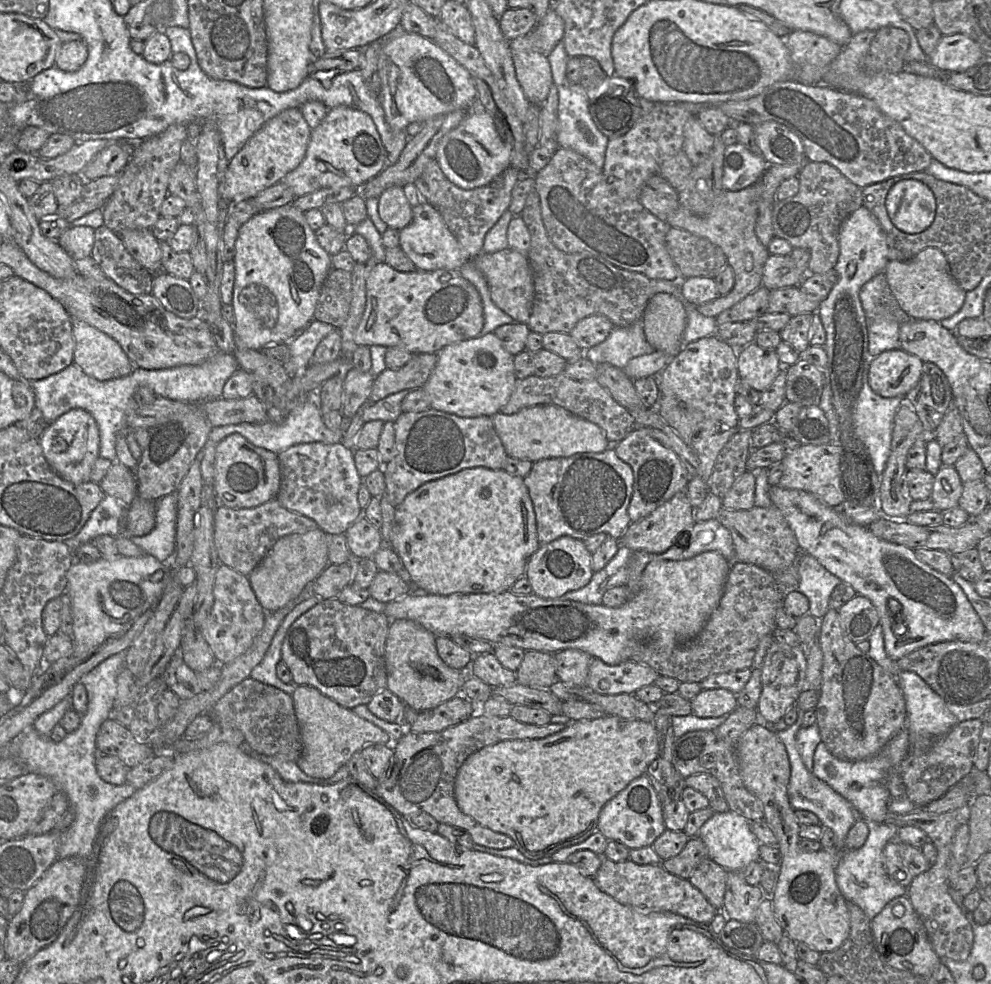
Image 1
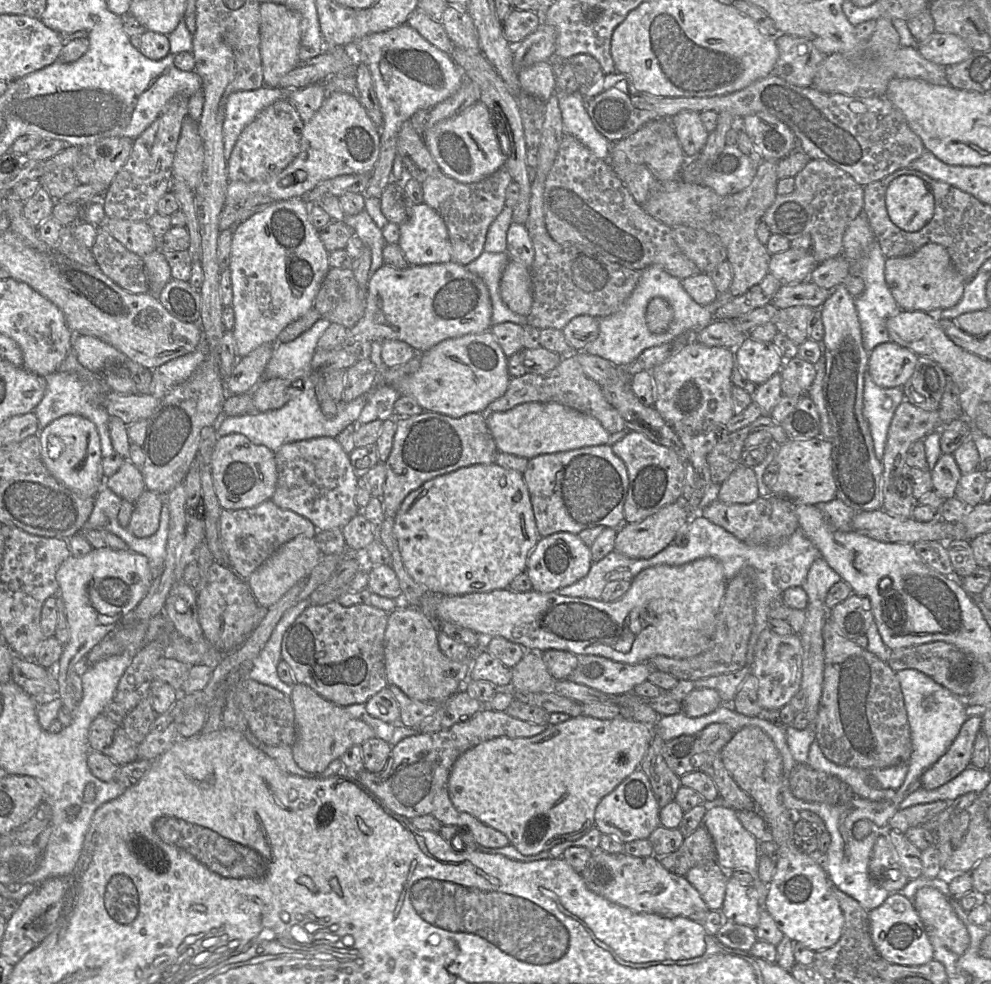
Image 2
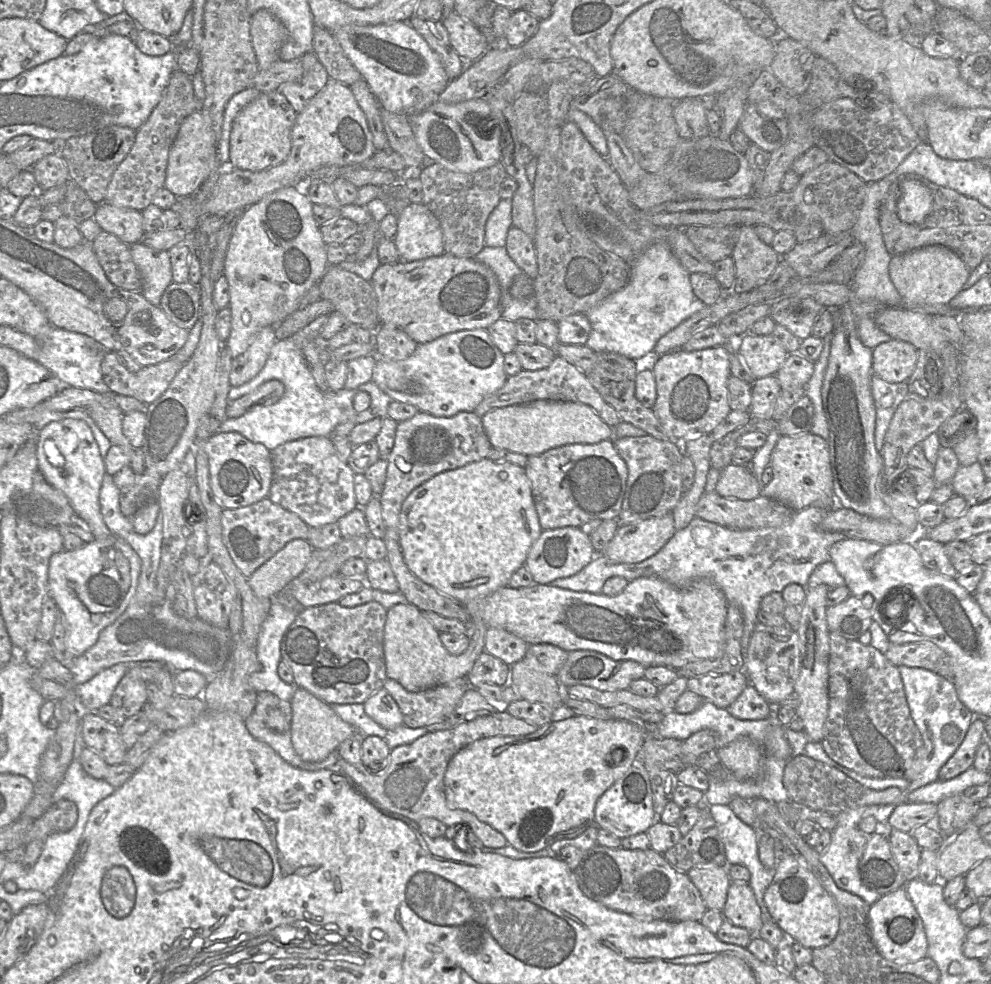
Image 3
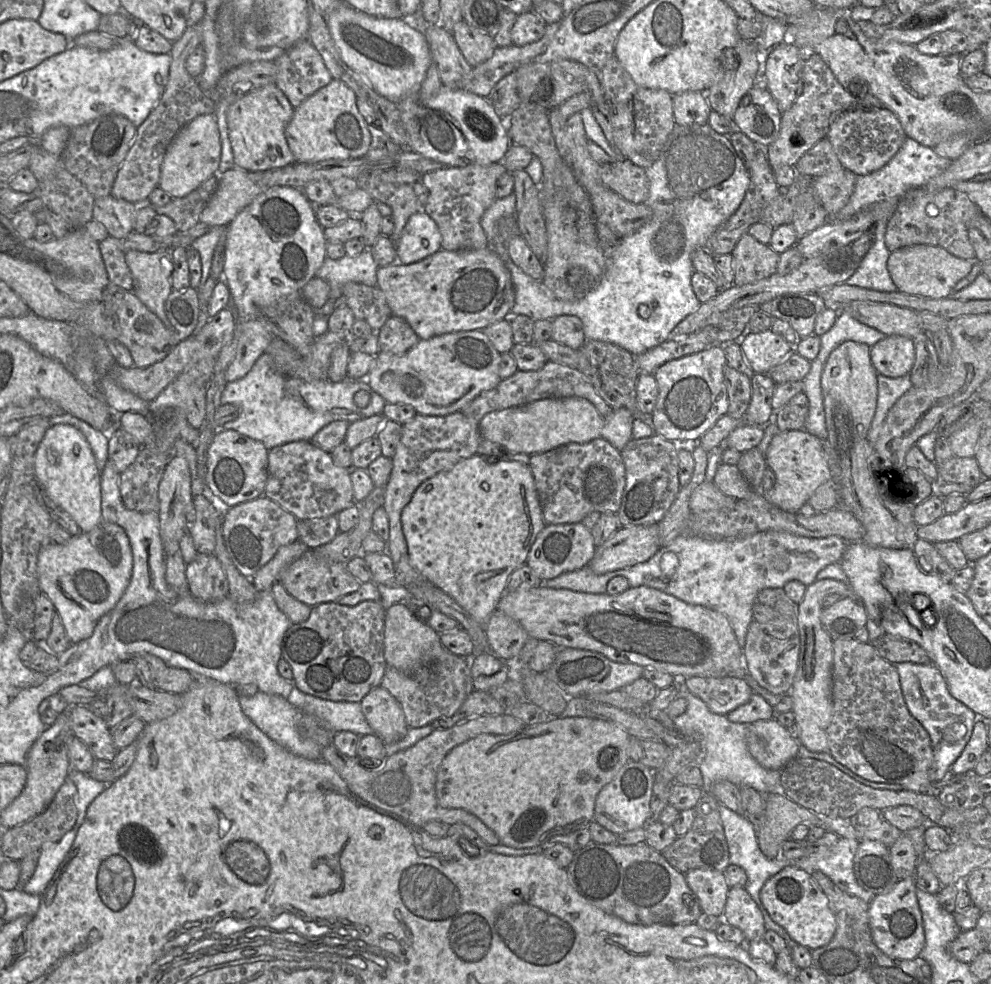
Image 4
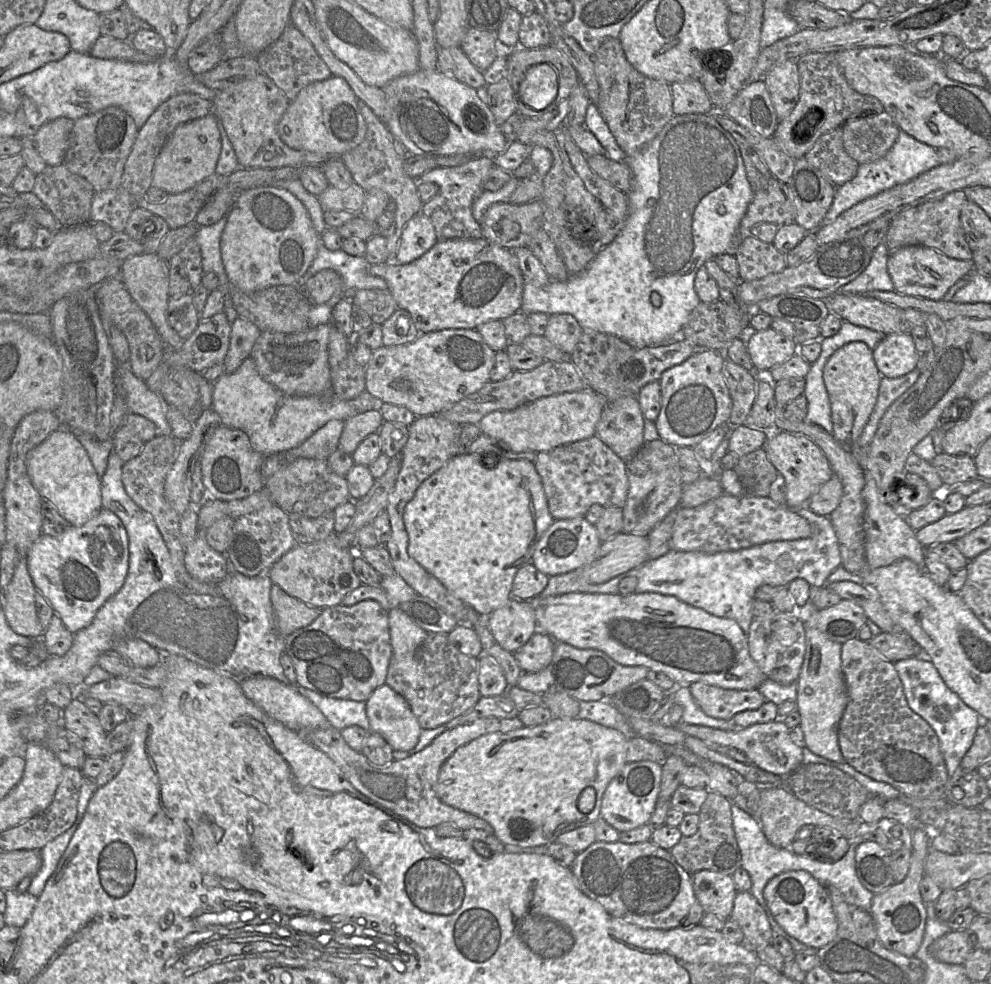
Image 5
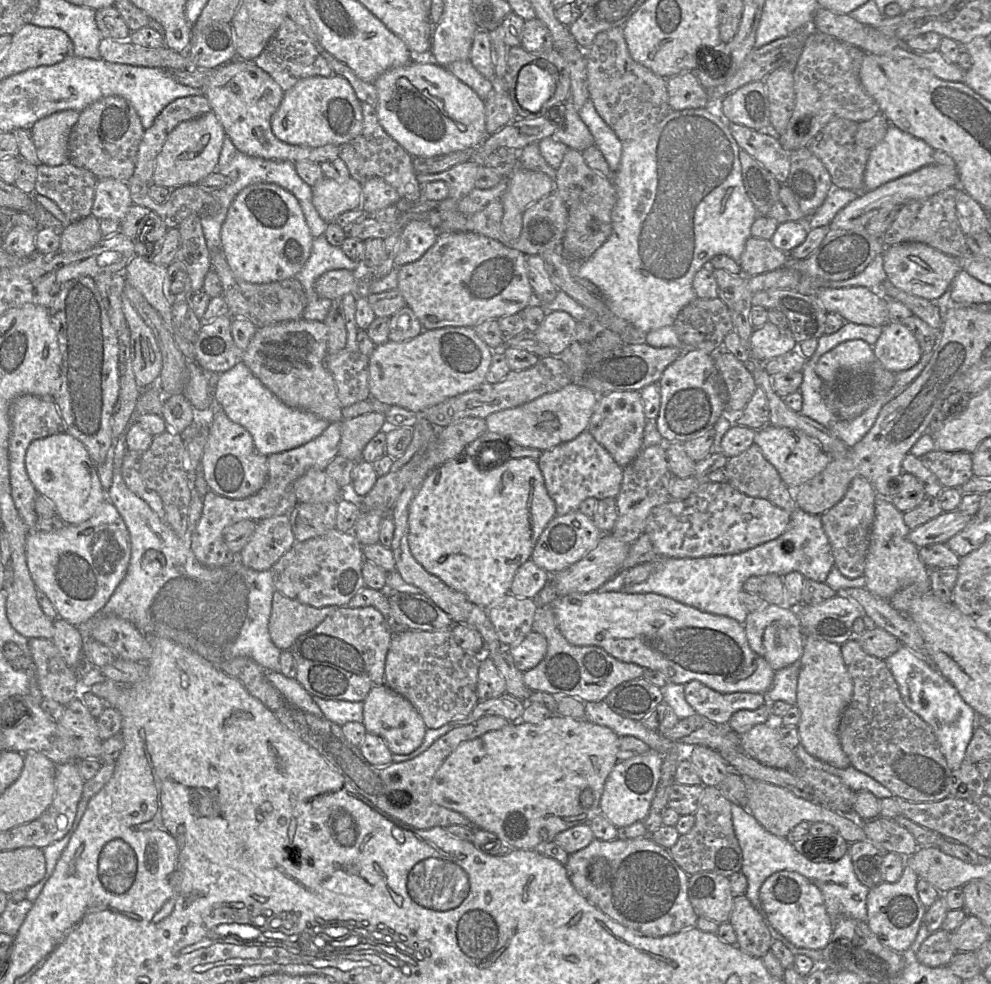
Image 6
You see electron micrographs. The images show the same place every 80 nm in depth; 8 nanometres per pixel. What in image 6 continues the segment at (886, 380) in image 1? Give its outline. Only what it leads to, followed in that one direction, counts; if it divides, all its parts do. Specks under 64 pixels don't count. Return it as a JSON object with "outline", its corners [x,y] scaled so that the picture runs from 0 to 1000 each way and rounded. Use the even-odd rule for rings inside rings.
{"outline":[[[910,328],[892,330],[880,356],[884,367],[902,380],[919,375],[930,362],[926,347]]]}

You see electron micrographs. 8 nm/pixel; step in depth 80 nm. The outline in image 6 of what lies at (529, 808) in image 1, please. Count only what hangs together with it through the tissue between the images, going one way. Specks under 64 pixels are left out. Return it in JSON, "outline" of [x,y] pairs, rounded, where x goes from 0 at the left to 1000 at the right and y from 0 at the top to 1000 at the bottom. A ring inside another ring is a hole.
{"outline":[[[557,727],[543,736],[517,734],[503,742],[492,743],[483,749],[465,755],[439,785],[434,798],[434,808],[440,817],[460,824],[473,832],[479,841],[499,847],[515,862],[545,864],[549,858],[558,855],[563,847],[582,838],[594,838],[597,832],[606,827],[605,812],[609,797],[624,774],[624,750],[614,739],[599,736],[592,731],[579,731],[574,728]]]}

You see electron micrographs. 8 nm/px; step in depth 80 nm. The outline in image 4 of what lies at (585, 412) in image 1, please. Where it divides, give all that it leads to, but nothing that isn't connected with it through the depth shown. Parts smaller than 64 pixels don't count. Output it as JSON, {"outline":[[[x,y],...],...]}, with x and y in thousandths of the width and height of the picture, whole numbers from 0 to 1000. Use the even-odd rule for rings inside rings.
{"outline":[[[552,367],[546,375],[541,377],[522,376],[517,382],[507,385],[497,395],[485,398],[465,419],[473,427],[483,430],[488,422],[496,418],[526,413],[545,405],[570,403],[585,403],[593,407],[609,426],[619,420],[619,416],[601,399],[597,390],[586,378],[581,374],[558,367]]]}

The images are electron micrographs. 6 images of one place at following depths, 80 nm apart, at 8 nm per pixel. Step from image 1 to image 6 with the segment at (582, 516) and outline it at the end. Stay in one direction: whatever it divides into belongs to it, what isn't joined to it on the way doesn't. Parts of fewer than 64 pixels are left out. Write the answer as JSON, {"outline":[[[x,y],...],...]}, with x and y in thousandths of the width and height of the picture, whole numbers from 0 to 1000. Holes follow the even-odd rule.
{"outline":[[[592,438],[576,448],[546,460],[543,474],[554,504],[560,510],[561,523],[571,523],[584,517],[592,506],[622,506],[629,487],[629,476]]]}

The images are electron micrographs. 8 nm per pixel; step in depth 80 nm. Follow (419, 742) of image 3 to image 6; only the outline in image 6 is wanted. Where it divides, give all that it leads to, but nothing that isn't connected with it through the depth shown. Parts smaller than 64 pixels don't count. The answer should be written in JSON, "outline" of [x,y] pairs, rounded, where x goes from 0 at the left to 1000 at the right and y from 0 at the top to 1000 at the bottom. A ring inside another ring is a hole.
{"outline":[[[238,668],[219,677],[228,686],[241,691],[248,701],[265,714],[279,730],[306,753],[318,760],[346,791],[363,807],[375,814],[393,829],[421,842],[439,839],[465,838],[479,841],[466,827],[440,817],[434,808],[436,791],[448,772],[467,754],[492,743],[503,742],[515,734],[501,727],[487,728],[480,733],[458,739],[440,751],[429,763],[408,774],[377,778],[369,772],[361,759],[347,748],[344,738],[310,725],[293,714],[269,690],[268,681],[251,668]]]}

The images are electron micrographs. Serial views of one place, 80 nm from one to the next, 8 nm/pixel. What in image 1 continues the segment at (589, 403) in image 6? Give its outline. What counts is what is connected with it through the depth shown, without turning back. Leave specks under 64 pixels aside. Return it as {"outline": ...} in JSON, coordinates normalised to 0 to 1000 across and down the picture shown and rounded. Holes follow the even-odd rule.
{"outline":[[[542,412],[516,422],[502,419],[495,425],[512,462],[522,466],[539,471],[552,465],[575,464],[590,459],[604,460],[613,456],[614,447],[604,433],[565,413]]]}

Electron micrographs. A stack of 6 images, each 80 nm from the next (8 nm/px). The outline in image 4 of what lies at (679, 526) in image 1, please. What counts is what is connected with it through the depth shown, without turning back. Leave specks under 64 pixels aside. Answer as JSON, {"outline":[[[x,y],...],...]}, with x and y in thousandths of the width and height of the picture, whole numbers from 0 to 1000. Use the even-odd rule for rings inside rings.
{"outline":[[[664,533],[626,536],[610,552],[601,556],[594,576],[602,584],[634,577],[655,569],[666,556],[667,548]]]}

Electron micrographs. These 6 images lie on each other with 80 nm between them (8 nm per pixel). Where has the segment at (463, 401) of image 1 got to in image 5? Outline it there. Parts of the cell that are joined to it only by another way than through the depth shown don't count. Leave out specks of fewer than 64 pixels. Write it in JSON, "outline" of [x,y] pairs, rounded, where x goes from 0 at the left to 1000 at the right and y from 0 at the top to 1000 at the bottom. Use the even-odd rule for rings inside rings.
{"outline":[[[450,334],[424,339],[417,348],[386,352],[377,356],[369,372],[369,397],[382,410],[407,413],[420,424],[441,422],[470,402],[481,398],[494,387],[499,370],[498,358],[480,334]]]}

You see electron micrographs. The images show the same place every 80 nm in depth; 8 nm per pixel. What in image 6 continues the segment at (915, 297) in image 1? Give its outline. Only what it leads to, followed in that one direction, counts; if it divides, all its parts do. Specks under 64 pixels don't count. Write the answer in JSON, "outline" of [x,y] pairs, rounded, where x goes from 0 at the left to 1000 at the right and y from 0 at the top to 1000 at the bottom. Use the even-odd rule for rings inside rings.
{"outline":[[[909,247],[894,251],[891,256],[891,272],[895,284],[904,293],[940,307],[954,299],[964,280],[971,274],[967,262],[932,247]]]}

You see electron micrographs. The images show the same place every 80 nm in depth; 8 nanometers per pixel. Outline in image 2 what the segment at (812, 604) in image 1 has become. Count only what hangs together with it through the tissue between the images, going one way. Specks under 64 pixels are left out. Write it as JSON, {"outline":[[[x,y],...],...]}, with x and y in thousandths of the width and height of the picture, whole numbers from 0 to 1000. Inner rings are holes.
{"outline":[[[826,566],[819,572],[808,597],[813,602],[816,612],[832,611],[837,599],[849,589],[832,568]]]}

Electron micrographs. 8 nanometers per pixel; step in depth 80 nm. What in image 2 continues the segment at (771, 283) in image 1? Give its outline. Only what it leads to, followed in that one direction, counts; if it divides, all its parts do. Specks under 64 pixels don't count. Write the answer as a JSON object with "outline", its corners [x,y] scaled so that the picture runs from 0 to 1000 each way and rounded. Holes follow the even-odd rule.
{"outline":[[[795,253],[778,260],[776,278],[790,290],[804,289],[816,285],[818,277],[826,267],[819,256]]]}

